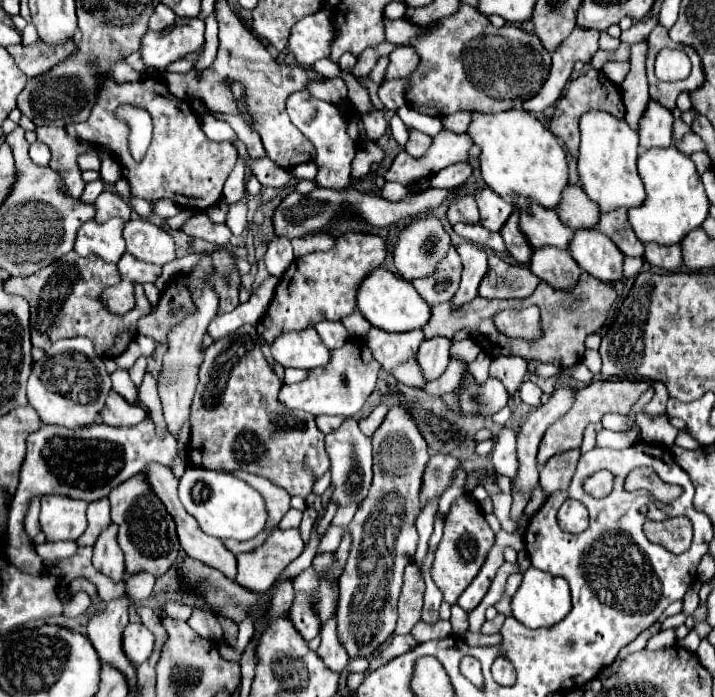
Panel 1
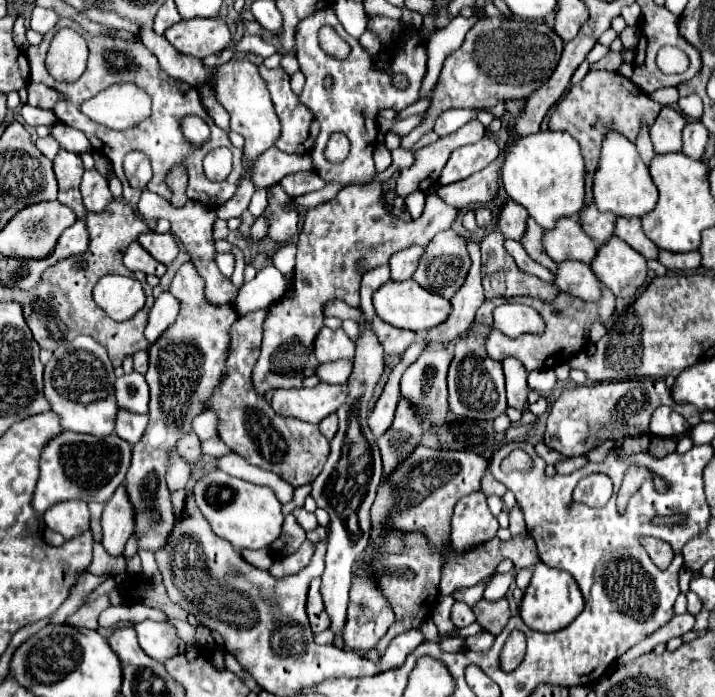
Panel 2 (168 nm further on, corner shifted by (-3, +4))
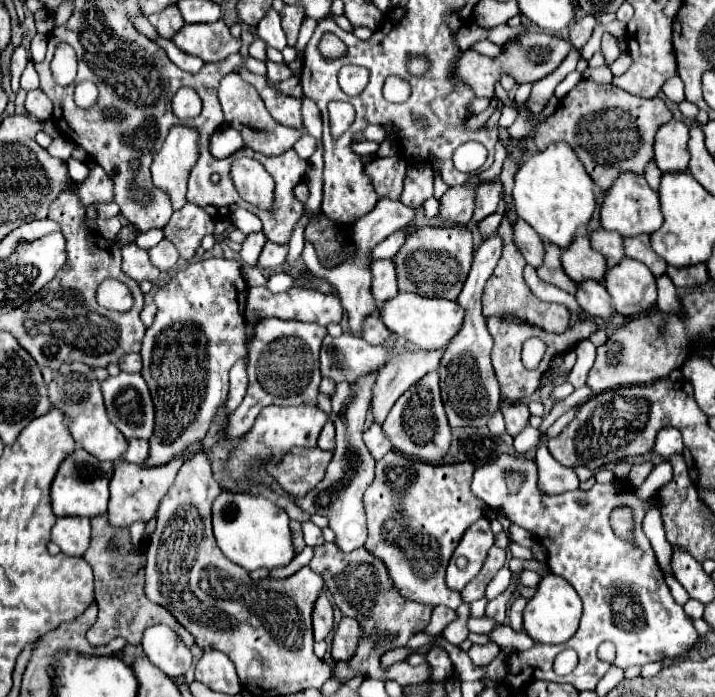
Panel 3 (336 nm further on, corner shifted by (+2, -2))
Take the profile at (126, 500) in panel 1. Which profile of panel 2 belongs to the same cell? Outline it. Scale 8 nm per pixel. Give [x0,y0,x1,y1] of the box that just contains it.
[126,262,238,550]

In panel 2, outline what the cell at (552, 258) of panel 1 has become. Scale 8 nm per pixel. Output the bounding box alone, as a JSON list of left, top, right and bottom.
[556,262,602,300]

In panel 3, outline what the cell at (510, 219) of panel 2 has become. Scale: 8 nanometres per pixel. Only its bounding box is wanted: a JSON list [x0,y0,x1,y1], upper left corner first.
[515,218,543,268]

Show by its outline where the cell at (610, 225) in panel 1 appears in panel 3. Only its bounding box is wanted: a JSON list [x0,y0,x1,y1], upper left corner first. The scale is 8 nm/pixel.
[623,236,667,276]

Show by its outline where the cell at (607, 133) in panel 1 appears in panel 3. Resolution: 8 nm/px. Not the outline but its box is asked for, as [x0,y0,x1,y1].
[599,172,663,236]

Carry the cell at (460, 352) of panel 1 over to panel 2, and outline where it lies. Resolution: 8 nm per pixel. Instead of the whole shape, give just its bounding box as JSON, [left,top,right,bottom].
[368,340,422,438]

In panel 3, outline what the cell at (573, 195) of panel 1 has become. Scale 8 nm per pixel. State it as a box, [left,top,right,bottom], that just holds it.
[589,228,625,268]

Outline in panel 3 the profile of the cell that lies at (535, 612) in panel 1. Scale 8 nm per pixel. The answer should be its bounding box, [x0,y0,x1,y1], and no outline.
[523,574,583,644]

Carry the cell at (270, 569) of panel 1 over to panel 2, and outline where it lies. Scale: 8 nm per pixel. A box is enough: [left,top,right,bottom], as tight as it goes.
[270,514,306,558]

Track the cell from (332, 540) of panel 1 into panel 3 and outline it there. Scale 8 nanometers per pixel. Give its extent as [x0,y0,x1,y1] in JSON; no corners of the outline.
[313,592,333,640]

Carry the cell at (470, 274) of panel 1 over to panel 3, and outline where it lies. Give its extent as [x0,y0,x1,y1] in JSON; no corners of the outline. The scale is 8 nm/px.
[373,348,443,422]

